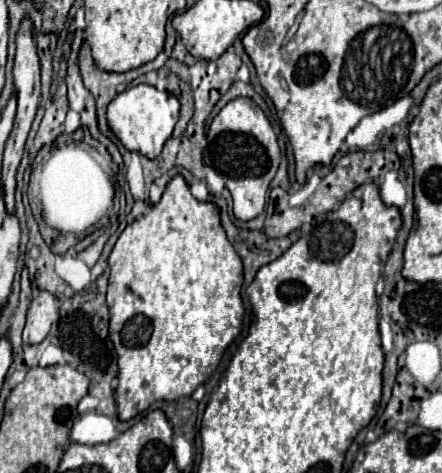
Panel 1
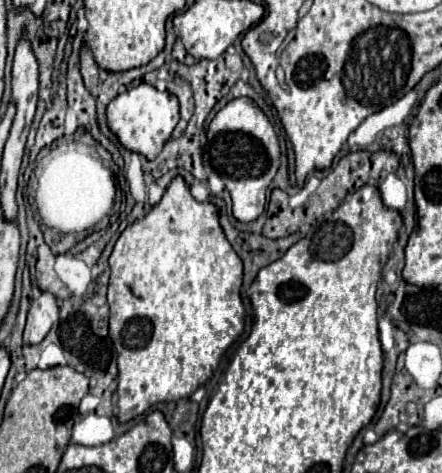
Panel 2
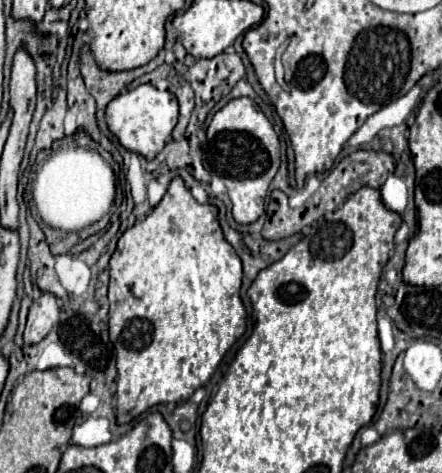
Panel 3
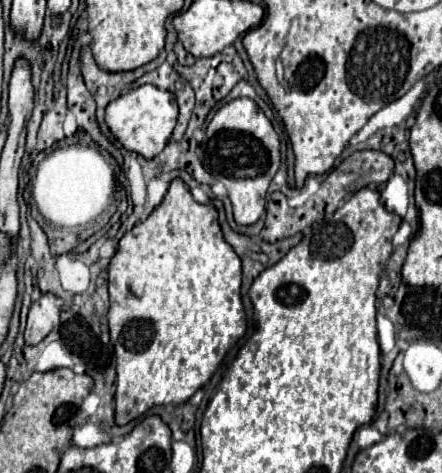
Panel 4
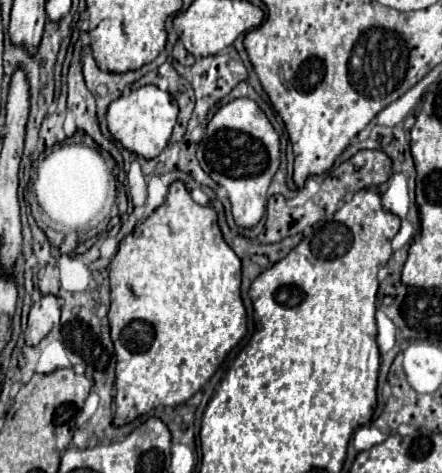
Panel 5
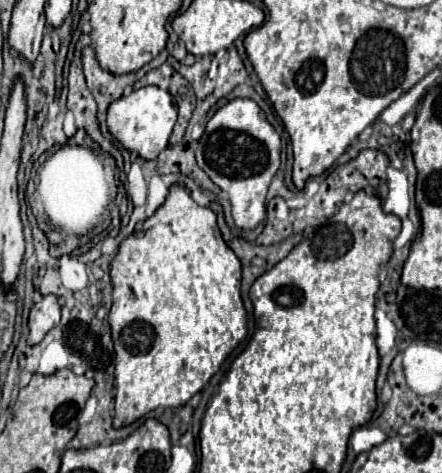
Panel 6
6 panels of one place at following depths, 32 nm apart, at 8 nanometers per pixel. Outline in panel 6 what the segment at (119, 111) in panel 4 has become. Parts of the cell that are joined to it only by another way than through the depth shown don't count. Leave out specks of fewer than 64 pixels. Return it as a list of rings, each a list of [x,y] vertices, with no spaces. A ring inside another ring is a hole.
[[[144,86],[134,90],[130,96],[122,96],[110,104],[108,130],[126,150],[140,154],[144,160],[154,160],[168,146],[176,116],[178,108],[170,92],[160,90],[158,86]]]

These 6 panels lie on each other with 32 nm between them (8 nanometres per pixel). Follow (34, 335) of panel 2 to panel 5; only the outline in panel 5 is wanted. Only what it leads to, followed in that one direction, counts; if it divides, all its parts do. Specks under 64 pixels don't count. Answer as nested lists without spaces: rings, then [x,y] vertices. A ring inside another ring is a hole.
[[[54,294],[42,296],[42,300],[34,302],[28,314],[28,328],[26,328],[26,344],[38,344],[52,328],[60,322],[60,302]]]

